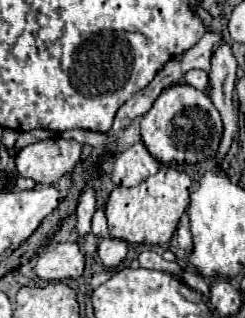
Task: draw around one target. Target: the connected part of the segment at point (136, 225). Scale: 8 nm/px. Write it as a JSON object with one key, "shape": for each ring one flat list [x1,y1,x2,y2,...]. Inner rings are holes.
{"shape":[[160,166,160,170,134,188,116,186,110,192,106,204,108,216,108,232,116,240,132,242,132,244,168,244,172,234,176,232,176,224,184,214,192,192,192,178,186,172,180,172,170,166]]}

